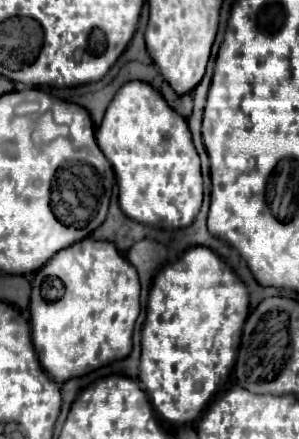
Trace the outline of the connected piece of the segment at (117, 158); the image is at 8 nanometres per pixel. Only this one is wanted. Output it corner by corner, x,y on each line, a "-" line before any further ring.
128,81
114,95
96,141
112,163
118,181
120,209
134,221
164,229
188,227
202,205
200,157
186,119
168,107
164,97
144,81

